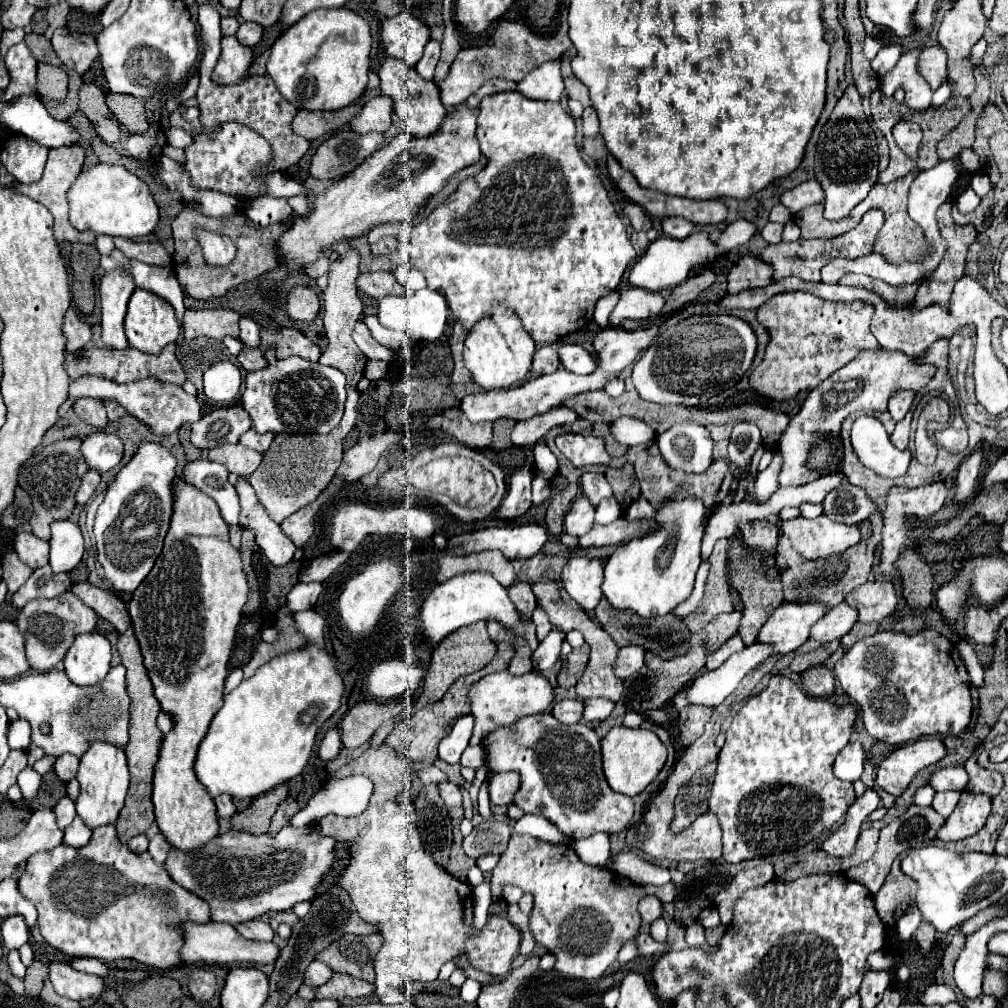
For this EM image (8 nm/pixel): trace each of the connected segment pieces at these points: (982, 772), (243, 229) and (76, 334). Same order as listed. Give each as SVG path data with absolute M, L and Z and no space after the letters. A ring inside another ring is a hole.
M972 754L964 764L964 768L968 770L968 776L970 776L966 790L970 790L974 794L988 794L988 796L994 798L1000 792L1002 784L1004 784L1002 774L998 774L994 770L980 768L976 758L978 758L978 754Z
M184 208L178 214L178 218L172 222L172 238L174 238L172 270L174 270L182 290L188 296L196 298L196 300L212 300L212 298L224 296L230 288L234 288L234 286L238 286L242 282L254 280L260 274L276 268L280 264L280 260L274 254L274 240L290 226L290 222L292 222L292 218L286 220L286 222L280 222L280 224L266 226L266 228L254 228L254 224L250 222L250 218L244 212L238 212L234 216L228 216L228 218L208 218L208 216L202 216L200 212L196 212L196 210ZM194 224L206 226L208 230L214 230L214 232L222 232L222 234L230 236L236 242L238 254L236 254L236 258L234 258L234 262L230 266L212 268L212 266L204 264L202 254L200 254L200 246L196 244L196 236L192 232Z
M68 308L66 310L66 318L64 318L64 336L66 336L66 348L68 350L82 350L88 340L92 338L92 332L90 332L90 326L86 324L86 320L76 314L74 308Z

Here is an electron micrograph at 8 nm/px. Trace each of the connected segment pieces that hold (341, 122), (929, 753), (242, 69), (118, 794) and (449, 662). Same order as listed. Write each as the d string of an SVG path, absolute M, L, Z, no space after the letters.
M350 104L348 108L336 110L336 112L310 112L310 110L300 110L296 118L292 120L292 130L306 138L306 140L316 140L322 138L330 132L340 130L346 126L356 114L360 114L358 104Z
M920 738L920 742L900 746L876 768L876 784L884 792L900 796L922 768L936 764L944 756L946 748L940 738Z
M224 36L220 46L222 52L212 70L212 82L220 86L242 82L252 64L252 50L242 46L234 36Z
M94 742L90 750L80 758L76 778L80 782L80 796L76 798L76 810L84 818L84 822L90 828L98 828L102 824L114 824L124 806L124 796L130 782L124 750L110 746L108 742Z
M476 622L472 626L464 626L456 632L452 632L450 636L446 636L432 652L432 662L430 662L430 668L424 678L424 692L418 698L416 706L422 708L430 702L440 700L460 676L468 676L468 674L482 670L496 656L496 652L498 652L498 648L486 632L486 622Z

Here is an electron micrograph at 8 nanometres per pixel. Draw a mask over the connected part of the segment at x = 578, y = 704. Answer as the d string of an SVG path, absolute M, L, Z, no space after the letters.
M562 700L562 702L556 702L552 708L552 714L562 724L578 724L582 720L582 712L584 712L582 700Z

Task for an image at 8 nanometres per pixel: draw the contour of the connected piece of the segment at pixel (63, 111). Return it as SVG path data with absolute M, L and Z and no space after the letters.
M68 70L68 94L66 94L66 98L54 100L54 102L46 100L46 98L42 100L52 118L68 120L78 110L78 88L80 88L80 84L82 84L82 78L76 72Z

